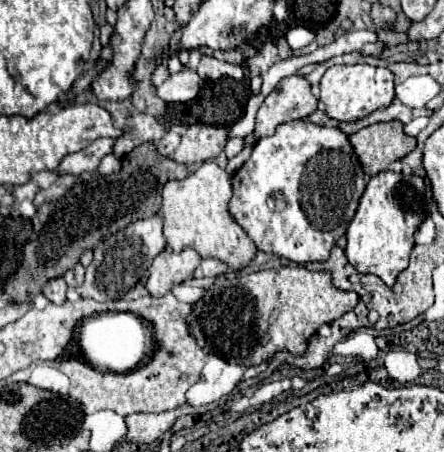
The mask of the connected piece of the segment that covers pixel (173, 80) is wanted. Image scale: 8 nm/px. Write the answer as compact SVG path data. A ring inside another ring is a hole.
M195 73L170 74L163 85L157 87L157 95L165 103L191 101L201 89L201 77Z

